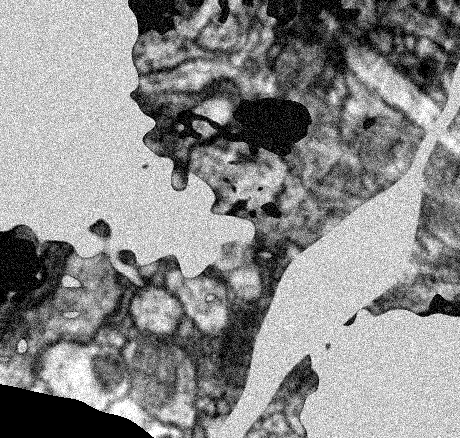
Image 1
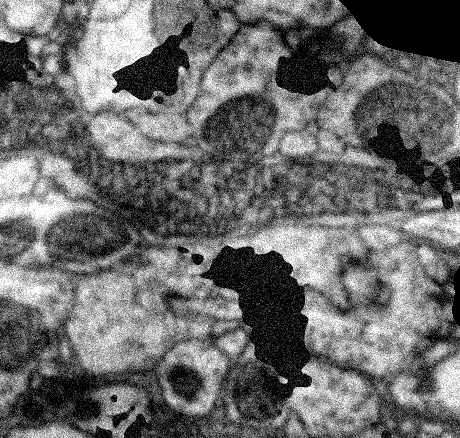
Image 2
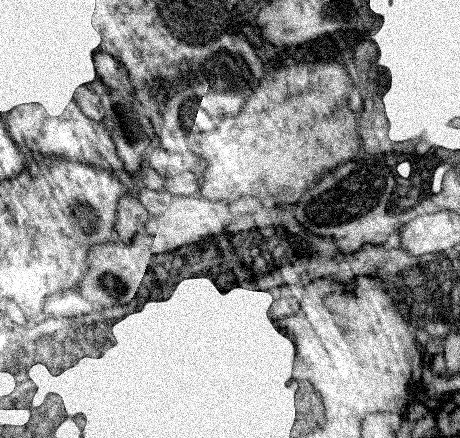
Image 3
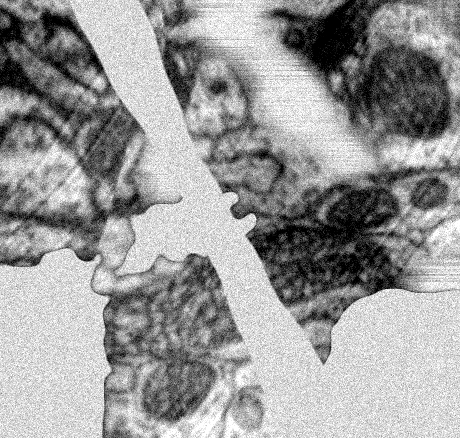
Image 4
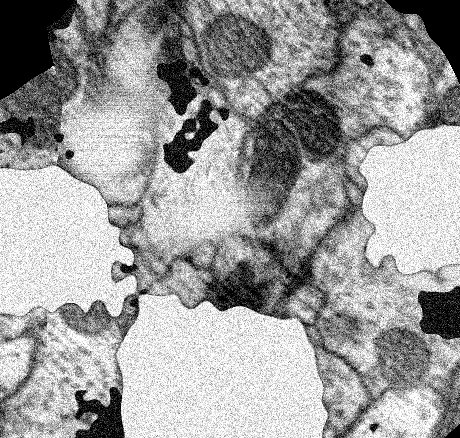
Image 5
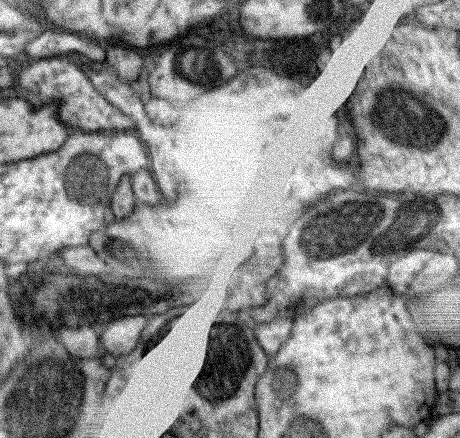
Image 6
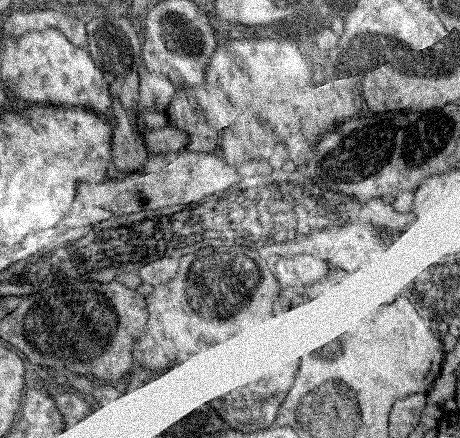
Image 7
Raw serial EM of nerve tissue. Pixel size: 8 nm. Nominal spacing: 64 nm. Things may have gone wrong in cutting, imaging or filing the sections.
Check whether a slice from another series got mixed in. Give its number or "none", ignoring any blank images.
1

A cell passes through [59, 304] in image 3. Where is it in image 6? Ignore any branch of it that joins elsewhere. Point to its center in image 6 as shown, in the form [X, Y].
[87, 261]

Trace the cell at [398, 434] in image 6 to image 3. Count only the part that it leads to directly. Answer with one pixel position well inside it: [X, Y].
[378, 432]

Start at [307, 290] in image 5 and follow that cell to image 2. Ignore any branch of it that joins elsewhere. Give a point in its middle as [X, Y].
[159, 127]

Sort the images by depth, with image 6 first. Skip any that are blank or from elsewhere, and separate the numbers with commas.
6, 5, 3, 7, 2, 4

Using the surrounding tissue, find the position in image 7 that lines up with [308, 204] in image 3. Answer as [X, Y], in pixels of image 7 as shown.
[314, 166]

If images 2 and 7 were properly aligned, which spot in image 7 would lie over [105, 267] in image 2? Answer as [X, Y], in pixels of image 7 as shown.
[337, 129]

